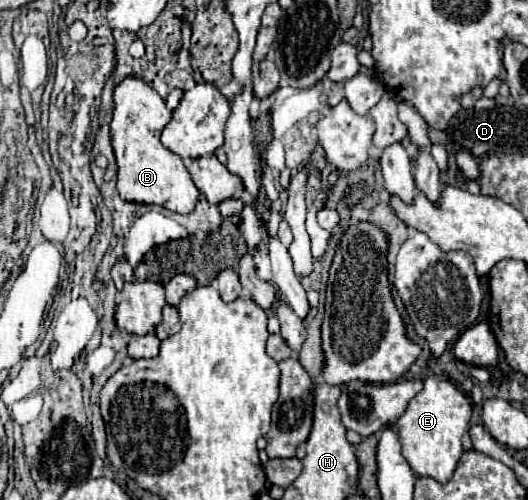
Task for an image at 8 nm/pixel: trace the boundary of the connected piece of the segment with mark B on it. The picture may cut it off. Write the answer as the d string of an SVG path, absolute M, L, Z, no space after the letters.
M125 77L113 93L115 111L111 119L111 145L117 159L117 191L121 199L133 203L161 205L177 213L191 213L199 199L189 171L179 155L173 155L159 141L163 127L171 119L171 111L159 93L141 77Z

